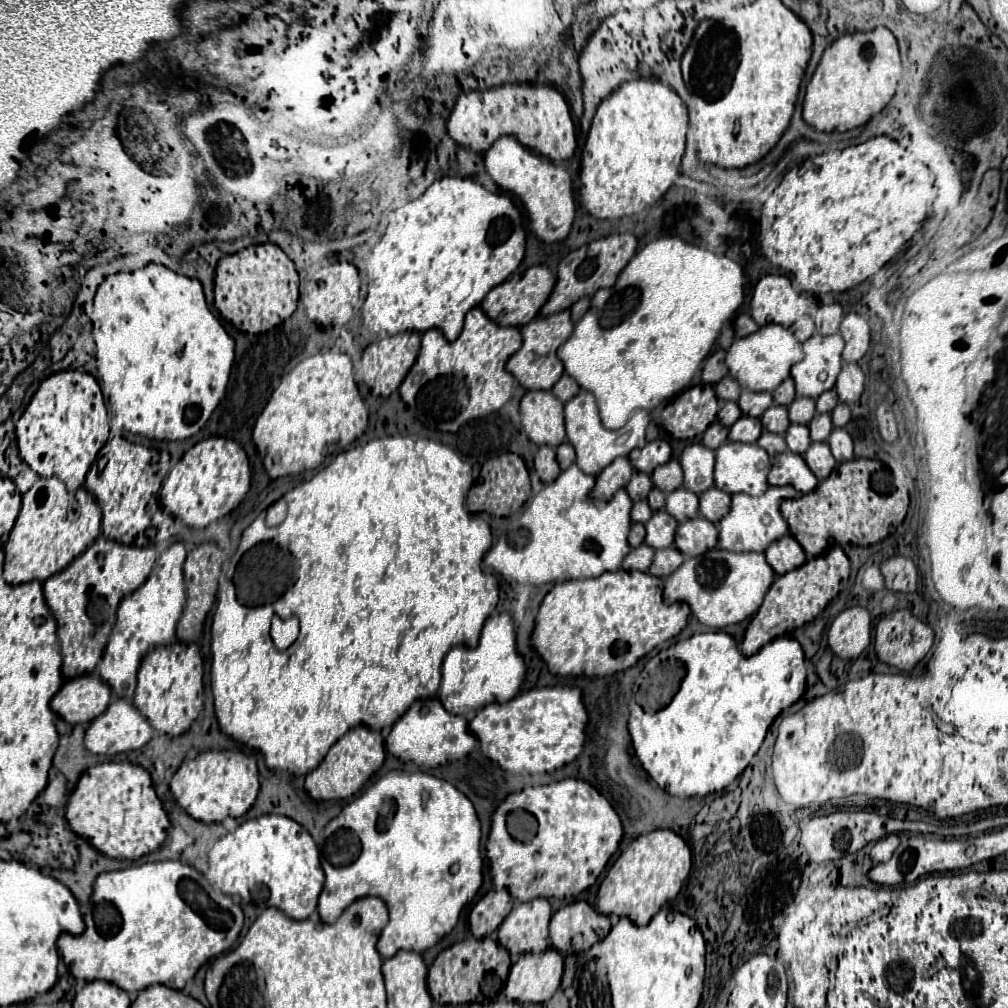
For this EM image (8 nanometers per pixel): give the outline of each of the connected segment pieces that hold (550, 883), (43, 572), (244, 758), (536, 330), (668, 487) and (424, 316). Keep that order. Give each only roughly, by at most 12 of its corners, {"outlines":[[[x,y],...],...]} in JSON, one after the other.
{"outlines":[[[581,779],[525,787],[491,817],[495,887],[589,889],[619,847]],[[57,477],[23,495],[3,579],[45,581],[99,537],[85,487]],[[212,749],[171,779],[197,821],[245,815],[257,799],[253,756]],[[569,311],[521,327],[507,361],[525,389],[551,389],[563,375],[555,351],[569,339]],[[671,459],[651,475],[665,495],[679,489],[683,471]],[[443,177],[367,265],[379,337],[441,329],[525,253],[507,195]]]}

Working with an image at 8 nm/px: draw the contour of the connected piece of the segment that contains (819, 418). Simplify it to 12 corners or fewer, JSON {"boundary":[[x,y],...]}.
{"boundary":[[815,415],[809,423],[811,441],[825,441],[831,431],[831,415]]}

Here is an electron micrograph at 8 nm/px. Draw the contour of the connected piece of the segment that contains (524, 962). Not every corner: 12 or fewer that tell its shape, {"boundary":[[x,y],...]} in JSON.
{"boundary":[[555,949],[521,955],[505,995],[545,1003],[561,985],[563,957]]}

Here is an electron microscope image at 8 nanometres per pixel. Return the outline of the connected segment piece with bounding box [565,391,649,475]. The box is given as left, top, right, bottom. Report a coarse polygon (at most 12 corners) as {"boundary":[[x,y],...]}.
{"boundary":[[595,397],[565,403],[577,467],[597,475],[615,457],[643,447],[647,411],[619,431],[605,429]]}

